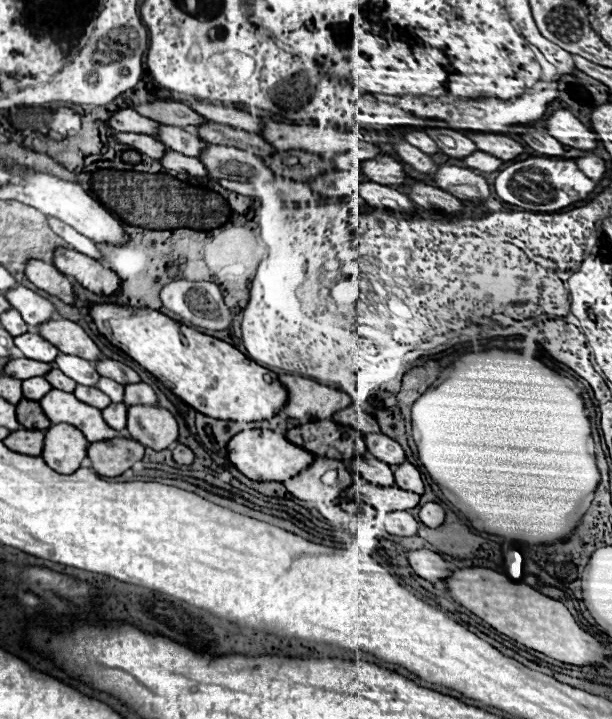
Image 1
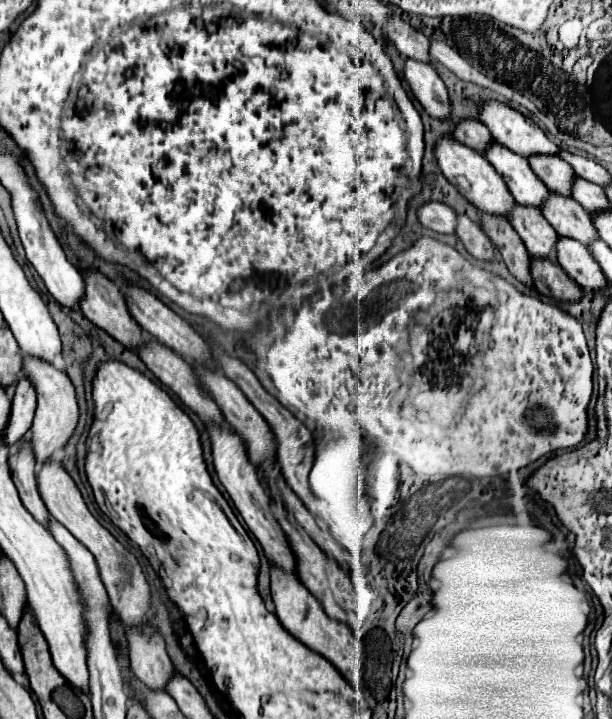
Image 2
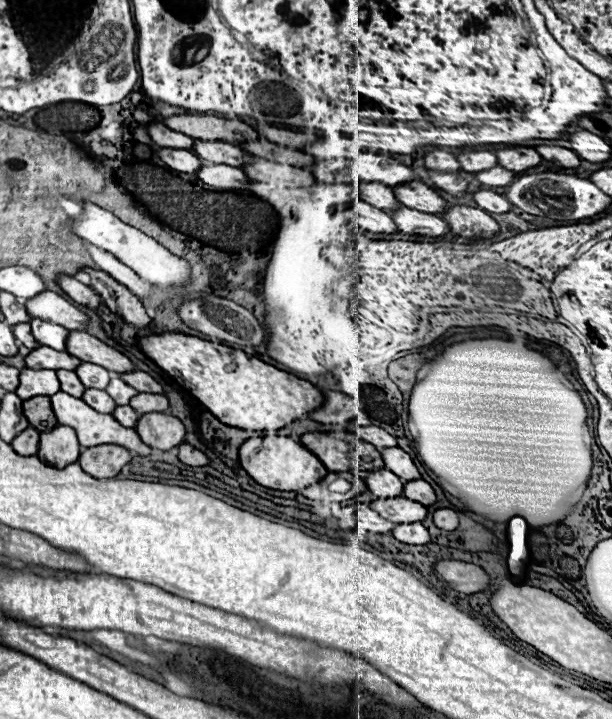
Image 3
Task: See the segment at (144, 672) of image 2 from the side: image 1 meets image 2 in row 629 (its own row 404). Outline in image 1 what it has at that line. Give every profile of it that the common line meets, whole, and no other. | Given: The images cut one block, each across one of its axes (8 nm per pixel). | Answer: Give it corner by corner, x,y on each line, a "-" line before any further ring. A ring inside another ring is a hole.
136,382
136,384
130,384
130,386
124,388
124,404
126,406
134,406
134,404
154,406
156,404
156,394
148,384

